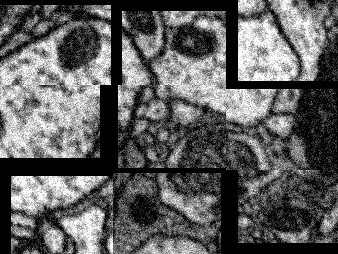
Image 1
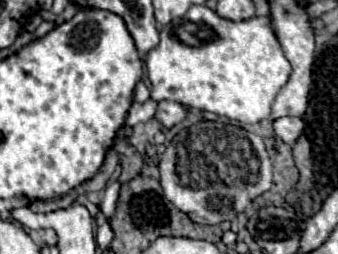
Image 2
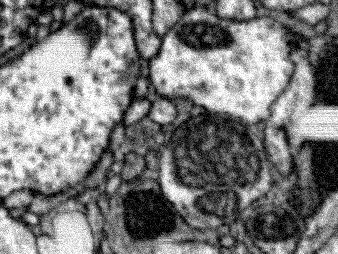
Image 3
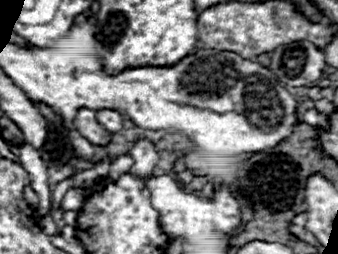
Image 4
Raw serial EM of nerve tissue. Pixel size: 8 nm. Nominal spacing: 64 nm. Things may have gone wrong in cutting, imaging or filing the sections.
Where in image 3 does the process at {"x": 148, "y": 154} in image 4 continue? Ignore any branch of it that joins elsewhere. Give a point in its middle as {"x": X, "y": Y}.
{"x": 163, "y": 112}

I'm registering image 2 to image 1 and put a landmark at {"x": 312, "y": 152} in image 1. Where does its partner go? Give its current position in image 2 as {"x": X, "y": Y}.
{"x": 314, "y": 149}

